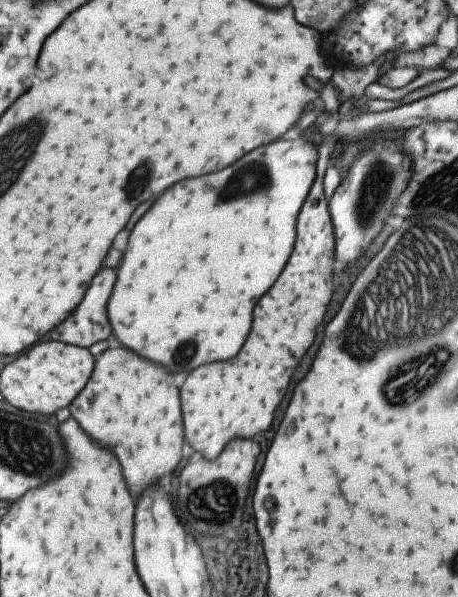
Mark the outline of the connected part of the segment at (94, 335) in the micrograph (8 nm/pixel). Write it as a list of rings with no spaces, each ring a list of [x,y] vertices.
[[[100,268],[94,274],[94,278],[92,278],[84,298],[80,300],[80,304],[72,310],[72,314],[68,318],[64,318],[58,326],[54,326],[54,330],[48,332],[48,338],[51,338],[52,341],[74,344],[82,348],[90,348],[95,342],[106,340],[108,334],[110,334],[110,326],[108,326],[108,320],[106,320],[106,300],[110,296],[112,284],[114,284],[114,270]]]

